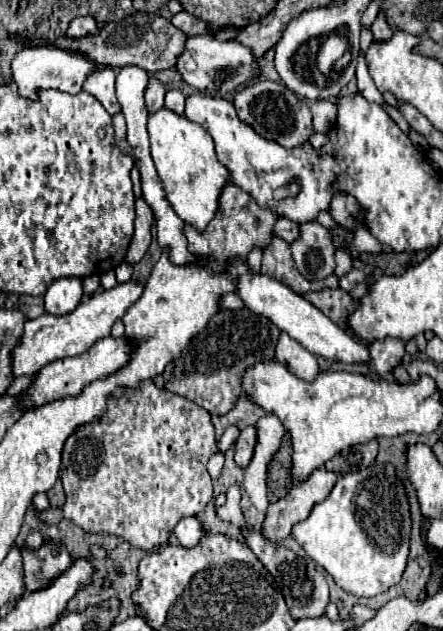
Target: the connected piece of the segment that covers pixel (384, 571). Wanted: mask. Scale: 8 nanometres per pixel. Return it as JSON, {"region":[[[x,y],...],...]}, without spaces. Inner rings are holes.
{"region":[[[372,464],[366,470],[340,476],[336,486],[328,494],[328,498],[318,502],[306,520],[294,524],[292,536],[306,550],[306,554],[318,566],[322,566],[334,578],[334,582],[348,594],[370,598],[398,584],[406,568],[406,560],[408,560],[410,506],[408,506],[404,486],[396,478],[394,466]]]}

